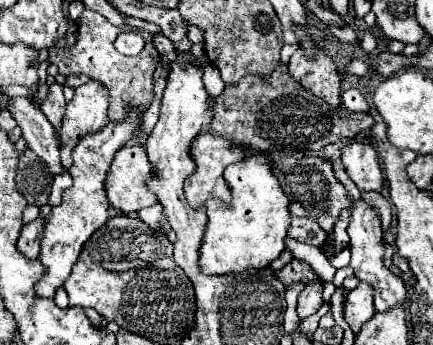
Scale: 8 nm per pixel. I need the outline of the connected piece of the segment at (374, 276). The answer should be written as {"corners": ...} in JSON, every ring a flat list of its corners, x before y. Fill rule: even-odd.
{"corners":[[358,202,354,206,352,216,350,216,350,224,348,224,348,236,350,236,350,250,352,250,350,266,352,266,354,276,358,280,368,282,374,288,376,312,392,308,394,304,402,304,406,300,404,280,384,266,384,258,382,256,386,252,386,246,384,246,384,238,382,238,380,218,378,218,378,212,372,206,368,206,366,202]]}

